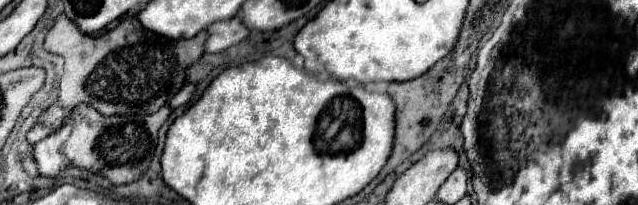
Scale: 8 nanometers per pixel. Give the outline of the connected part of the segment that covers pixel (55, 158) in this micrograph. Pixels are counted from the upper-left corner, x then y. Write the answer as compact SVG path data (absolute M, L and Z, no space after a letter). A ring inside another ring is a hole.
M81 104L77 106L77 112L73 110L73 116L59 132L35 144L33 156L37 160L39 174L57 176L63 164L63 168L79 166L99 172L113 184L129 184L147 172L157 146L157 132L169 118L171 108L163 106L157 114L147 116L101 116L93 106Z

